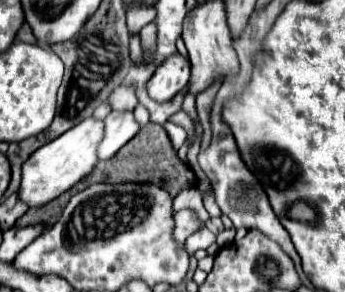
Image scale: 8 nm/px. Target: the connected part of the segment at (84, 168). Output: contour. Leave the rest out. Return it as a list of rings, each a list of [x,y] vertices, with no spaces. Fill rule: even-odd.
[[[88,117],[86,121],[68,129],[54,141],[36,149],[22,165],[18,199],[32,209],[32,207],[42,207],[54,201],[56,197],[60,197],[64,191],[68,191],[74,183],[78,183],[82,177],[86,177],[94,169],[94,165],[98,163],[96,147],[100,141],[102,141],[102,121]]]

